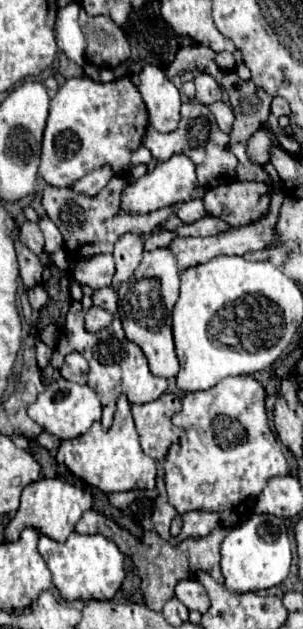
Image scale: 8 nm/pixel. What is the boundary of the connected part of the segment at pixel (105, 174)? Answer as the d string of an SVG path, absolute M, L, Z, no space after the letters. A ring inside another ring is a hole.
M103 164L95 170L91 170L87 176L83 176L81 180L77 180L73 184L73 188L79 192L79 194L85 194L85 196L95 196L111 178L115 176L115 170L109 166L109 164Z

